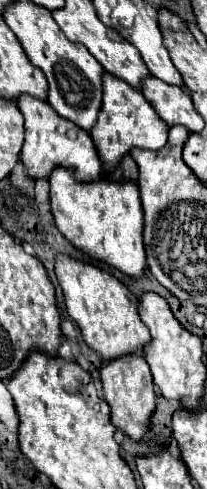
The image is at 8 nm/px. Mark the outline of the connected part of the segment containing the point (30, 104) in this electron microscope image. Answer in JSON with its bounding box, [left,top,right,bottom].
[16,95,102,181]

